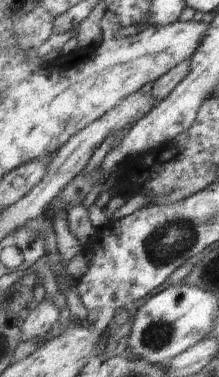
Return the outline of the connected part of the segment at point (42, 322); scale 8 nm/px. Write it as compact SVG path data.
M44 298L27 317L22 324L23 341L32 338L43 338L53 328L53 324L59 322L59 306L53 304L49 298Z

